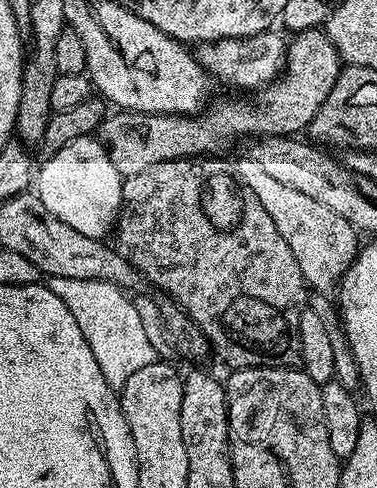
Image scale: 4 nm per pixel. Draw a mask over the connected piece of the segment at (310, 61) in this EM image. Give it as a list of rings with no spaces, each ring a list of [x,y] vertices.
[[[315,29],[312,31],[300,31],[297,32],[297,34],[295,34],[293,38],[289,40],[286,49],[286,66],[281,76],[275,79],[273,83],[261,88],[261,90],[257,92],[258,100],[255,101],[254,107],[252,104],[249,103],[248,100],[238,99],[235,101],[235,103],[218,103],[215,105],[215,107],[210,108],[208,108],[209,106],[207,106],[205,110],[203,110],[201,113],[195,113],[193,115],[145,115],[145,113],[142,111],[119,110],[117,113],[114,113],[118,115],[111,114],[109,118],[107,118],[105,122],[103,122],[100,128],[100,135],[101,138],[104,140],[105,149],[110,155],[112,163],[119,171],[120,175],[123,177],[128,175],[135,175],[136,173],[144,173],[144,171],[152,165],[156,165],[157,163],[163,163],[164,161],[168,161],[169,159],[210,157],[213,156],[215,153],[222,153],[222,150],[224,150],[225,147],[233,141],[233,139],[242,139],[245,137],[245,135],[254,135],[250,137],[294,137],[297,136],[299,133],[305,132],[307,128],[309,128],[310,122],[312,121],[312,117],[316,117],[316,113],[320,109],[320,105],[324,105],[324,97],[328,97],[328,93],[332,93],[332,85],[336,85],[336,81],[338,80],[339,74],[340,60],[338,54],[336,53],[336,49],[330,41],[330,38],[326,36],[325,30]]]

